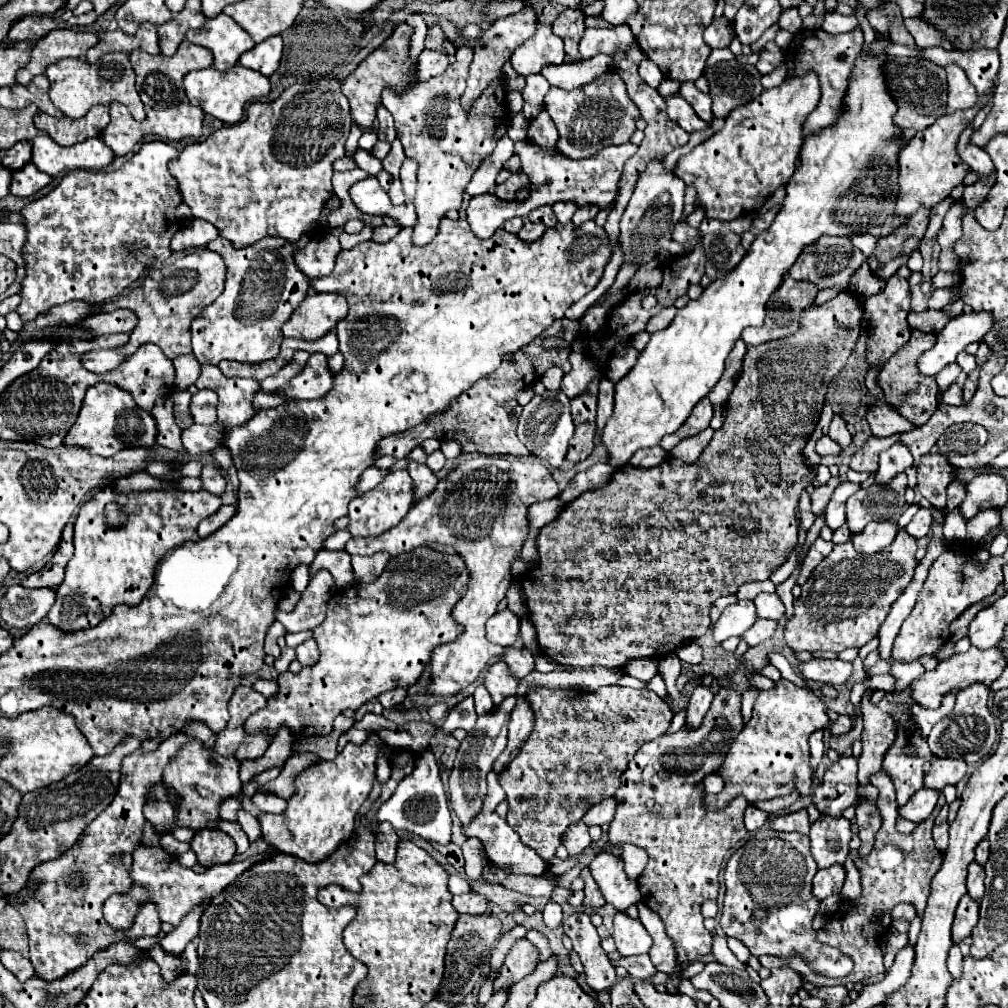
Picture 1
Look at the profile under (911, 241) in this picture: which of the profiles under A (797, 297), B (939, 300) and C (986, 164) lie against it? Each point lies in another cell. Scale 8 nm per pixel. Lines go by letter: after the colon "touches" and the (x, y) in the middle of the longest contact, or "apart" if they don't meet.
A: apart
B: apart
C: apart

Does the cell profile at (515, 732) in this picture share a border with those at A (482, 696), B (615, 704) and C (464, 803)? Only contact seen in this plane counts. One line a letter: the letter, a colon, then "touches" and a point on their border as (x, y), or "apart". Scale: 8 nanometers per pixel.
A: apart
B: touches (527, 737)
C: touches (498, 756)

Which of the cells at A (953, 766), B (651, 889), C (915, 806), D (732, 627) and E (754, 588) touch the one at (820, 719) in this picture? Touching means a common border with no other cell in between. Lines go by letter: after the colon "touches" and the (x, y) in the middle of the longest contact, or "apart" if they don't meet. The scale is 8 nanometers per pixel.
A: apart
B: touches (725, 807)
C: apart
D: apart
E: apart

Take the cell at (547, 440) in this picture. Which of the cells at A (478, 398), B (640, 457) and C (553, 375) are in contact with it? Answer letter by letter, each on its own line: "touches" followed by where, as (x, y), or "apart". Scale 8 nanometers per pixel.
A: touches (517, 435)
B: apart
C: touches (552, 388)

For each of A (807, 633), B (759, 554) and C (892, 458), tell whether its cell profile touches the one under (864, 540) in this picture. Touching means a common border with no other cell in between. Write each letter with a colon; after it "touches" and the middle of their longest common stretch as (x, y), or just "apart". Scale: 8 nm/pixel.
A: touches (874, 552)
B: apart
C: apart

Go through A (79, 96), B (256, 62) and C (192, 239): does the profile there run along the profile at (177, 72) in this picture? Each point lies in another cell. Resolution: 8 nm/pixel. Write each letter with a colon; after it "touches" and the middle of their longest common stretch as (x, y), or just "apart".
A: touches (134, 83)
B: apart
C: apart

